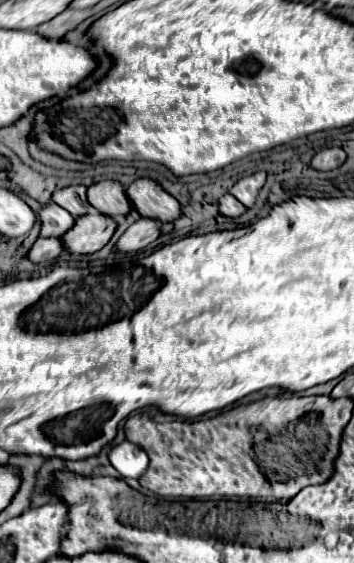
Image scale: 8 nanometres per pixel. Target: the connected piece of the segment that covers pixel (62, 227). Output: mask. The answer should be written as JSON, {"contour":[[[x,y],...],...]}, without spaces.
{"contour":[[[50,202],[40,210],[40,220],[42,220],[42,228],[40,228],[40,236],[54,236],[60,238],[64,232],[68,232],[74,226],[74,218],[72,214],[66,214],[66,210],[62,210],[58,204]]]}

